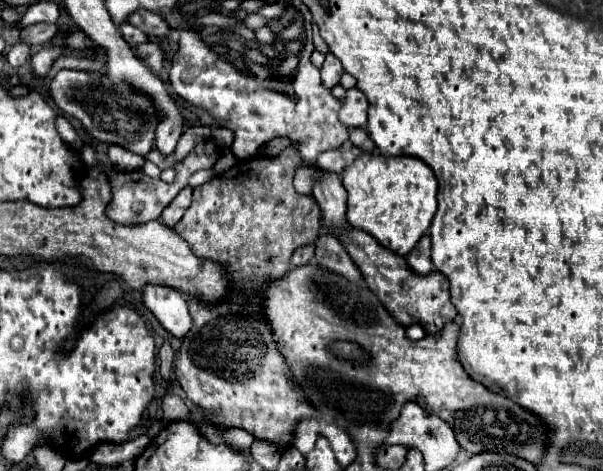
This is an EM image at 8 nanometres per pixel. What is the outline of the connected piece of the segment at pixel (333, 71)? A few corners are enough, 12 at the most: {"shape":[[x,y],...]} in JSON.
{"shape":[[329,52],[321,66],[321,82],[337,86],[341,62]]}

